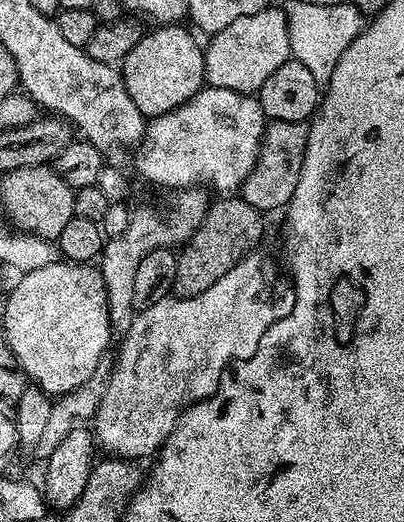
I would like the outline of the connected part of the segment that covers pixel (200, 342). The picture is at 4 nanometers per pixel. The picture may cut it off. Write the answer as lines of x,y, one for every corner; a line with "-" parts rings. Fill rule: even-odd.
255,250
249,252
240,262
236,262
236,266
232,266
232,270
224,274
224,278
220,278
213,286
208,286
204,294
171,294
160,298
156,306
141,309
125,325
126,337
118,348
118,357
112,360
104,398
100,398
98,413
92,421
92,431
97,443
101,447
103,444
110,451
107,453
114,458
138,462
141,461
141,456
153,457
176,426
182,413
195,403
194,383
197,382
198,375
205,368
218,374
231,362
252,358
252,354
256,354
260,346
260,338
266,336
266,331
295,308
293,291
278,292
277,286
274,285
277,280
273,262
262,250

